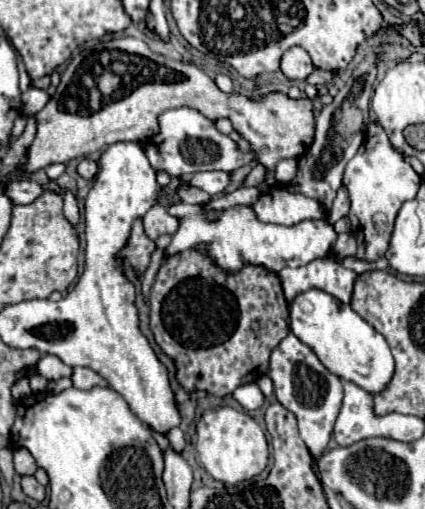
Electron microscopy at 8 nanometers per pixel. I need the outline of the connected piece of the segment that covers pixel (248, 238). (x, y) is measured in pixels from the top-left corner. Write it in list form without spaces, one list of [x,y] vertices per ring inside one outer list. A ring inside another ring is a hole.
[[[179,201],[167,207],[167,213],[179,219],[179,229],[173,235],[171,245],[165,249],[163,261],[181,251],[199,249],[213,261],[213,265],[221,267],[225,273],[231,275],[237,275],[247,265],[261,265],[273,273],[279,273],[283,267],[307,265],[313,259],[327,257],[329,247],[337,239],[337,233],[327,223],[327,219],[321,219],[317,223],[305,221],[293,227],[283,227],[259,221],[253,207],[247,205],[235,205],[221,211],[205,211],[201,205],[187,205]]]

